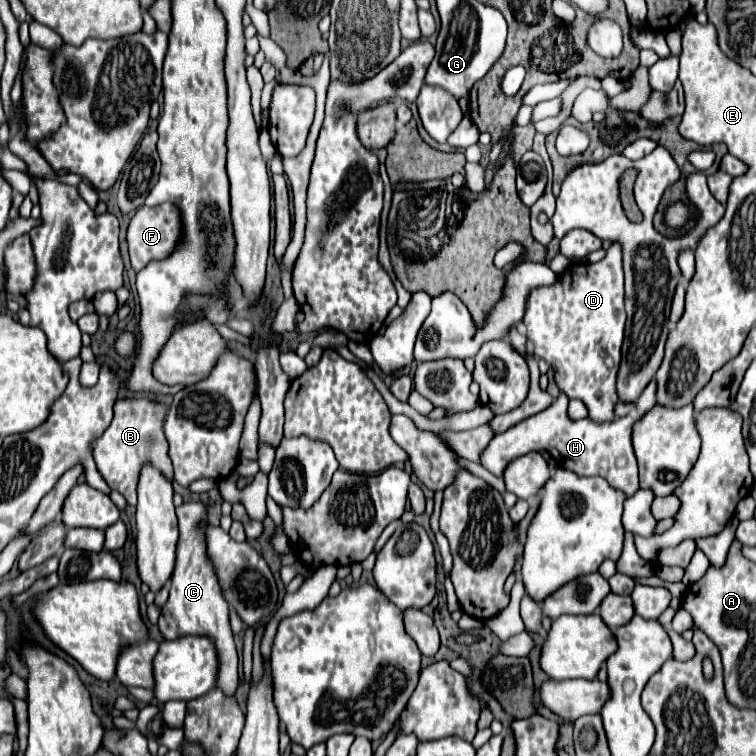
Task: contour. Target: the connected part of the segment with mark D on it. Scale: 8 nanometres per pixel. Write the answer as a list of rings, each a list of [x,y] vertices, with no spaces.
[[[612,245],[608,255],[598,263],[578,261],[568,265],[568,269],[558,277],[554,285],[536,287],[528,293],[524,325],[528,331],[528,339],[534,345],[534,355],[540,355],[552,369],[554,381],[558,389],[568,395],[568,399],[580,399],[588,407],[588,417],[596,423],[608,423],[616,419],[614,407],[620,401],[616,393],[616,375],[622,357],[622,341],[624,341],[624,271],[622,271],[622,249],[620,245]]]

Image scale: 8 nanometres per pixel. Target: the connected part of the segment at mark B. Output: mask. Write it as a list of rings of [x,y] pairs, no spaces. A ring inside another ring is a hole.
[[[146,397],[118,399],[114,405],[114,419],[110,427],[94,443],[94,461],[98,465],[98,471],[102,473],[110,489],[116,489],[120,495],[124,495],[128,505],[136,505],[136,485],[140,477],[140,467],[144,467],[144,463],[152,463],[152,467],[160,469],[172,481],[173,466],[166,455],[168,443],[162,433],[162,423],[166,415],[168,405],[164,403],[150,401]]]

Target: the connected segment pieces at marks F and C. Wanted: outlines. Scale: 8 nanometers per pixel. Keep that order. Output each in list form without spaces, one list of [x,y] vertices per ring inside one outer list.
[[[162,203],[158,207],[140,207],[128,225],[128,247],[134,271],[142,271],[150,261],[160,261],[172,255],[182,239],[182,217],[180,209],[172,203]]]
[[[194,501],[182,503],[180,507],[176,507],[176,515],[178,515],[178,525],[180,525],[178,557],[176,557],[176,569],[170,581],[170,597],[166,605],[162,607],[158,629],[162,637],[168,641],[180,639],[184,635],[204,635],[212,639],[218,659],[220,659],[216,689],[224,689],[226,695],[234,695],[238,687],[238,653],[236,653],[230,623],[228,623],[228,603],[222,597],[214,567],[206,557],[204,531],[200,529],[206,523],[206,507]]]

